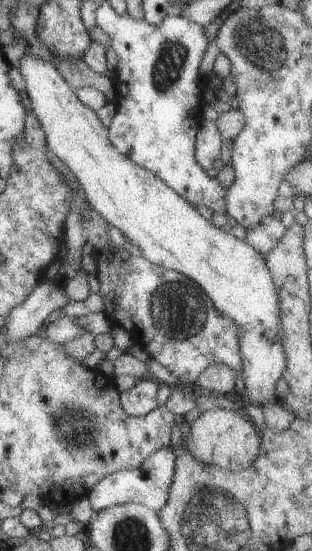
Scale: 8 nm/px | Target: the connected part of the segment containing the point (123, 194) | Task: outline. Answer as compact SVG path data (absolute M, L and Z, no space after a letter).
M24 53L17 67L26 83L25 92L30 100L31 112L36 115L43 128L49 153L55 154L76 177L83 189L87 204L109 226L116 227L129 245L135 245L140 251L140 257L165 269L185 274L208 295L215 309L220 311L221 315L227 316L236 327L244 380L244 400L261 407L269 399L274 399L275 382L282 377L286 363L278 318L277 292L264 257L247 242L235 238L233 234L225 232L222 228L213 226L188 201L183 201L183 198L179 197L170 186L159 181L152 171L133 163L128 157L119 153L109 141L107 128L101 124L94 109L79 101L75 87L69 85L59 75L51 62Z

